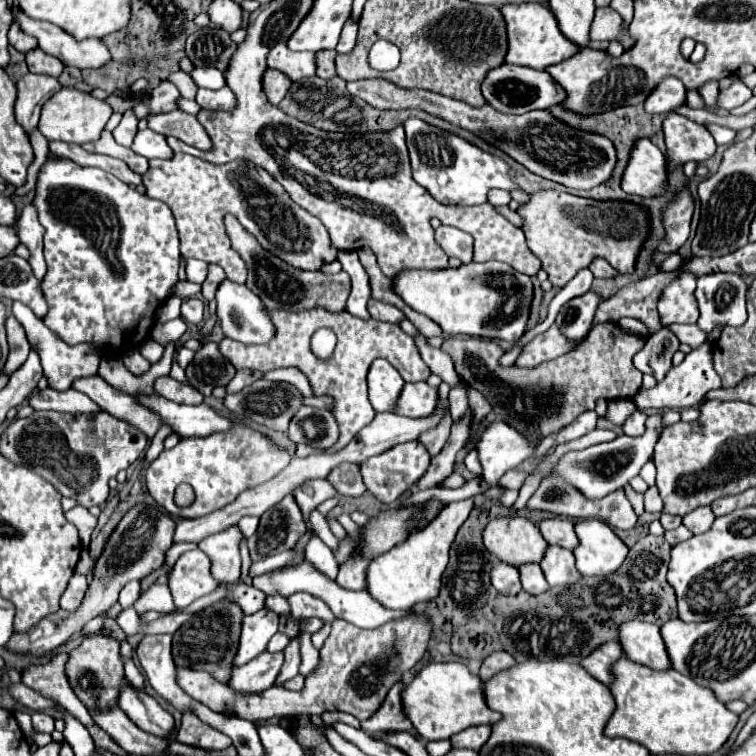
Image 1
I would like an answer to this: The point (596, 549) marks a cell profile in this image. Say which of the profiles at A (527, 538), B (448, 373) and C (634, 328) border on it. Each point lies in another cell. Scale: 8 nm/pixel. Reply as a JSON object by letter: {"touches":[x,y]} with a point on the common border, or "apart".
{"A":"apart","B":"apart","C":"apart"}

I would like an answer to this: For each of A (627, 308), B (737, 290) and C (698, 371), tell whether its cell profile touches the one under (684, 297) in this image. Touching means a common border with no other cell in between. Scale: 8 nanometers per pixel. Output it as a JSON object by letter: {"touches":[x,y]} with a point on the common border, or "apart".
{"A":{"touches":[660,297]},"B":{"touches":[696,300]},"C":"apart"}

